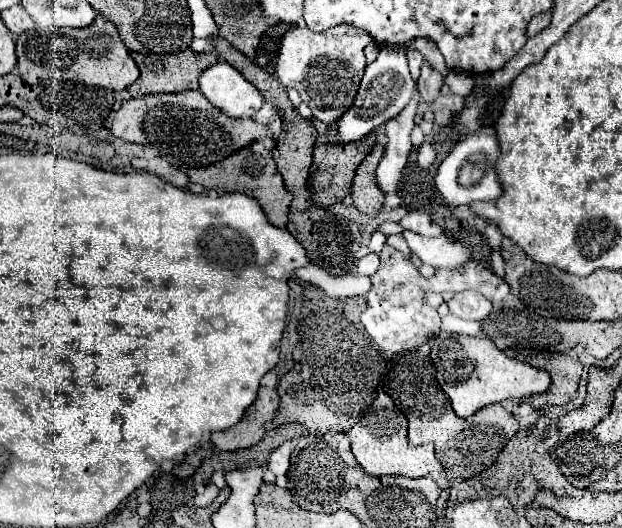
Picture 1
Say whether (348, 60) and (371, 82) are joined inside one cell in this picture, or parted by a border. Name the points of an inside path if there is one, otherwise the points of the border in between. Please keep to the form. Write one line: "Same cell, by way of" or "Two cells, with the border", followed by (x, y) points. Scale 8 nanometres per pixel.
Two cells, with the border (333, 125), (352, 106), (355, 96), (359, 91), (359, 86), (367, 64)

